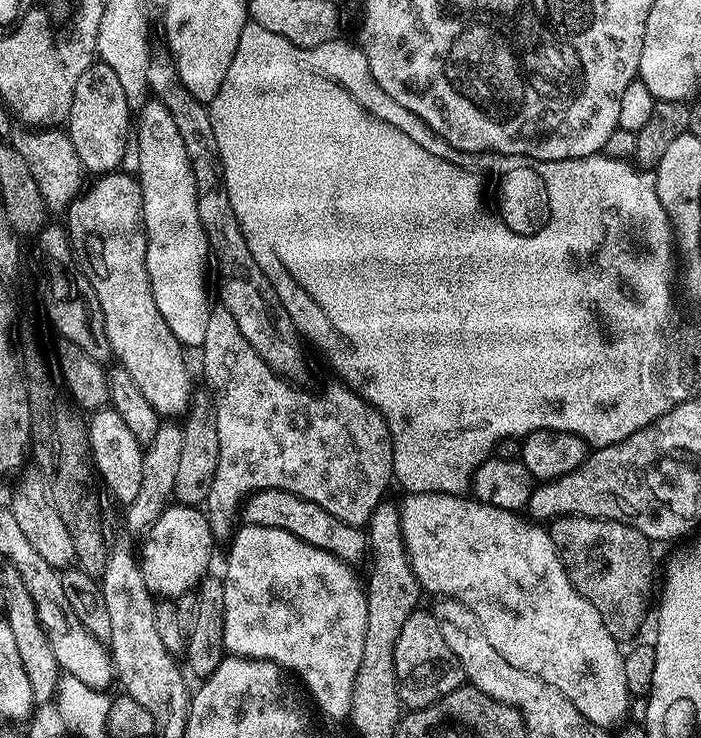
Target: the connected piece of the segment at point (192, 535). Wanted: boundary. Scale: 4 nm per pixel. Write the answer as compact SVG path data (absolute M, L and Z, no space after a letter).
M179 502L169 503L160 517L147 529L144 538L144 545L141 548L139 545L138 548L138 559L140 569L144 575L144 581L148 589L152 591L153 597L181 598L180 596L186 595L187 592L189 595L196 585L200 583L200 579L209 575L210 568L208 568L208 563L212 560L214 537L208 517L199 507Z

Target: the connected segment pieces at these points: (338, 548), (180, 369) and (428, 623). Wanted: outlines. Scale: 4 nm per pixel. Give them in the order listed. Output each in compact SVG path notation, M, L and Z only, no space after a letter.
M263 488L261 492L252 493L243 501L238 516L239 519L241 516L244 524L286 530L294 534L294 538L302 538L302 542L310 542L310 546L318 546L318 550L326 550L345 562L353 562L352 560L358 559L363 552L365 555L368 548L368 537L361 529L351 528L349 524L322 510L322 506L281 488Z
M121 170L101 175L99 178L93 180L96 181L93 184L91 181L66 209L66 215L68 215L66 227L68 230L68 242L72 246L72 255L80 271L84 273L85 278L90 282L90 286L94 286L94 294L98 294L98 306L102 306L102 318L106 322L106 338L108 339L108 344L112 347L112 356L115 359L120 359L117 360L119 367L129 371L130 378L134 378L134 382L138 382L138 386L142 390L142 395L150 401L150 406L154 406L156 412L159 412L166 418L176 418L176 415L179 417L181 414L187 413L194 391L194 385L192 385L192 376L188 373L188 364L184 361L186 349L183 344L178 342L178 338L174 338L170 326L166 326L166 318L162 318L162 310L158 310L158 302L154 302L154 290L150 286L150 274L146 270L148 239L146 238L146 230L144 229L144 203L142 202L140 181L135 175Z
M417 610L402 622L402 634L398 634L398 646L394 646L394 670L398 682L401 705L408 710L428 710L443 696L465 683L466 677L460 659L446 646L438 622L434 622L431 611Z

